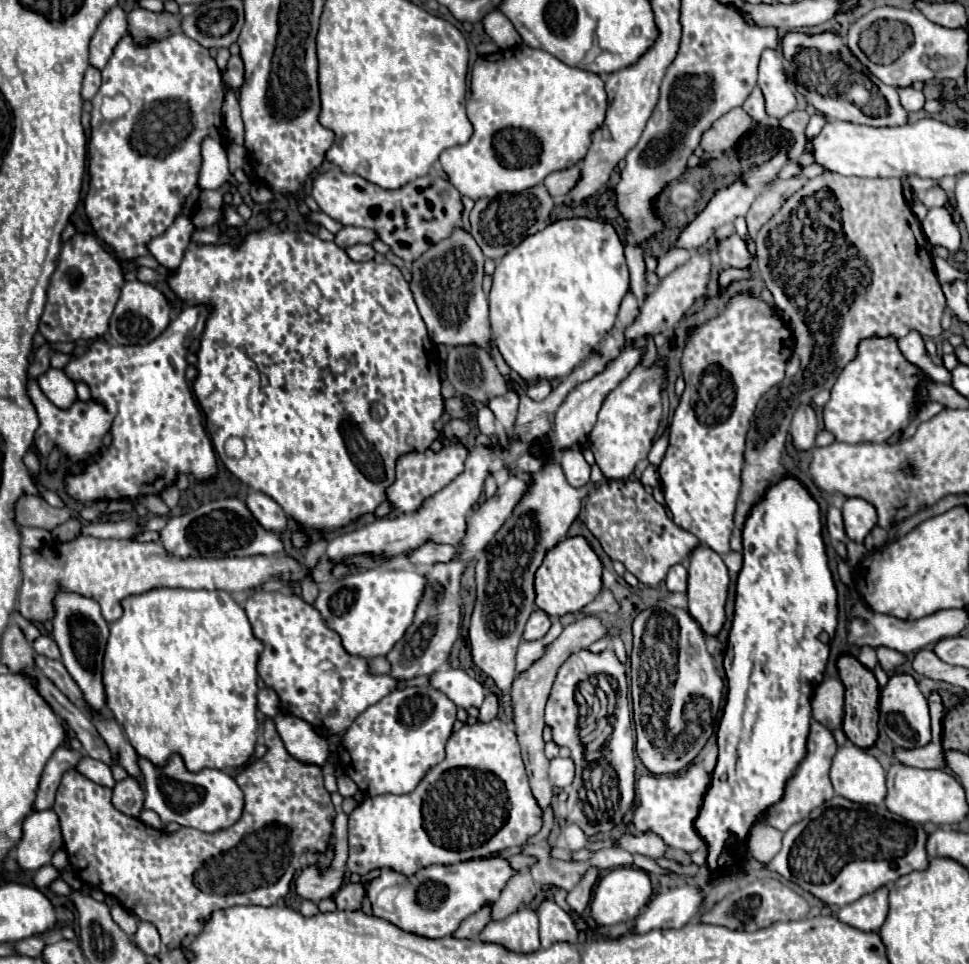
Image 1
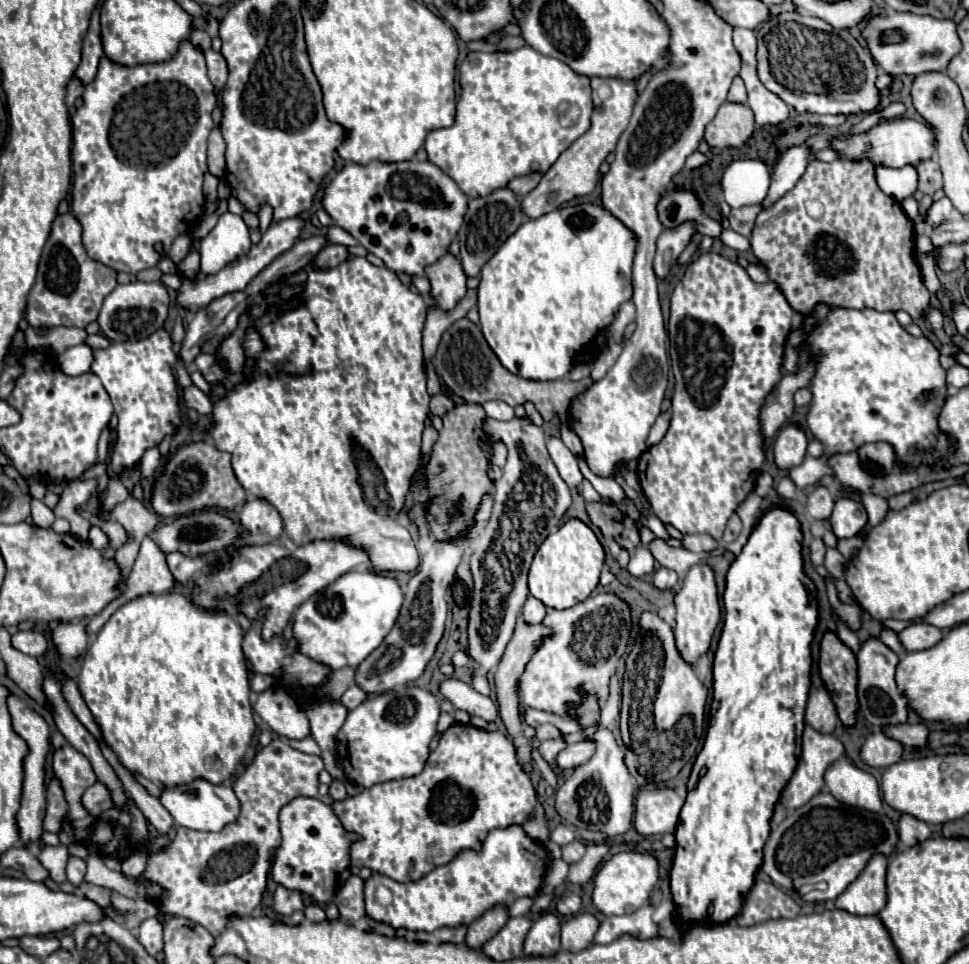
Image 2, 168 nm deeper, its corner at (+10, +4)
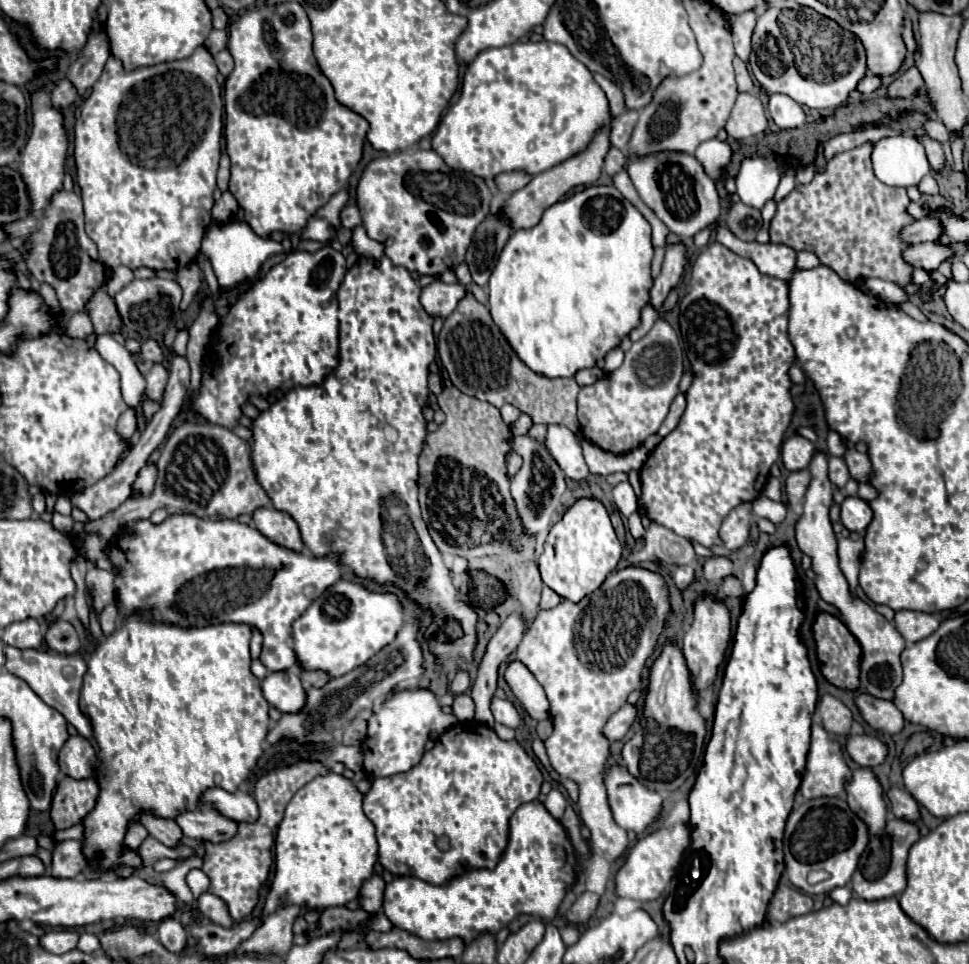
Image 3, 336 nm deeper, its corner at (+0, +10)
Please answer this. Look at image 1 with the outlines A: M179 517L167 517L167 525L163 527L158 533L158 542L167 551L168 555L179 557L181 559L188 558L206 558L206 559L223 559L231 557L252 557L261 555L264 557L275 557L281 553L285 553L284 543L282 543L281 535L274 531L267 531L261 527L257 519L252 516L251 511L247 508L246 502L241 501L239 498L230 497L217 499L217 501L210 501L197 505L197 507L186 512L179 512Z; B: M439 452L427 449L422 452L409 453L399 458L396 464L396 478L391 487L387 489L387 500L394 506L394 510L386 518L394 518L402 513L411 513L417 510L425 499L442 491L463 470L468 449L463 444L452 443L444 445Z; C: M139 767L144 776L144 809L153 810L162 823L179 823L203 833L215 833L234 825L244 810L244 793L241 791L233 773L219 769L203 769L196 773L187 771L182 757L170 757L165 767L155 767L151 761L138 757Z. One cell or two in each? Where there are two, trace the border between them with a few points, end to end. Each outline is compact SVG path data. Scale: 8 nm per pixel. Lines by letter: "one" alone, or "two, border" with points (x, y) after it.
A: one
B: one
C: one

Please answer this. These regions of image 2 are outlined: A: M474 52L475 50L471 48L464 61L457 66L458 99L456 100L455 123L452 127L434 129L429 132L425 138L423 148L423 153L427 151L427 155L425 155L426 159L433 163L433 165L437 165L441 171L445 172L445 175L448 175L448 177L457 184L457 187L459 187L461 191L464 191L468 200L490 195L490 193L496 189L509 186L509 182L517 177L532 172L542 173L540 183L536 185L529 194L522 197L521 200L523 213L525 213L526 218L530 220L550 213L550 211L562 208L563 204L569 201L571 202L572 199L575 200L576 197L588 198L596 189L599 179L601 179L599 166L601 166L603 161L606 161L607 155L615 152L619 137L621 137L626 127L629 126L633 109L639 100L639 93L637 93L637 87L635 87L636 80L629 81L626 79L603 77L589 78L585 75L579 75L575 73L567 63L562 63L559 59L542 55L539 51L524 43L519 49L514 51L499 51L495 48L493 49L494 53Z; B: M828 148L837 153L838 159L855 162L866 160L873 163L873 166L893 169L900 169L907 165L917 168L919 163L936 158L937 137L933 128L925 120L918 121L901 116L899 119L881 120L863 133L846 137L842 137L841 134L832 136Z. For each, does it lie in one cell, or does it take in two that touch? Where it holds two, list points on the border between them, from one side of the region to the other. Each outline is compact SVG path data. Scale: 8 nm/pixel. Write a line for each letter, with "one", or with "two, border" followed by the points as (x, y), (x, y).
A: two, border (590, 78), (592, 110), (589, 117), (589, 127), (543, 174)
B: one

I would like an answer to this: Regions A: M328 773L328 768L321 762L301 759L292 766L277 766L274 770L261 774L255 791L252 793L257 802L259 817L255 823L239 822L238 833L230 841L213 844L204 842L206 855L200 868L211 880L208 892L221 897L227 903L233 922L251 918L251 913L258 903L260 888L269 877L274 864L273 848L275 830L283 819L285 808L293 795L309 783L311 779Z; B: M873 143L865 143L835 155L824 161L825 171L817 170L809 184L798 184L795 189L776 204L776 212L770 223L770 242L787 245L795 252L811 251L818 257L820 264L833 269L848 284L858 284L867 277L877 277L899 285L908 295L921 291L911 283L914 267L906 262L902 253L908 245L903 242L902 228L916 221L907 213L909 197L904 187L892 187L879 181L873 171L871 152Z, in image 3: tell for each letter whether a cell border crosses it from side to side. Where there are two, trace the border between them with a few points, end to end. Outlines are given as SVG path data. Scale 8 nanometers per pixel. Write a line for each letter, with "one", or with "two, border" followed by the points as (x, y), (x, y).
A: one
B: one

